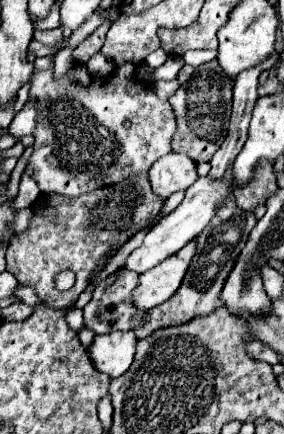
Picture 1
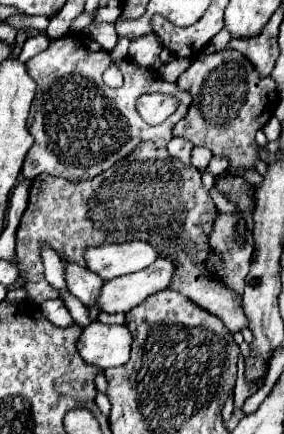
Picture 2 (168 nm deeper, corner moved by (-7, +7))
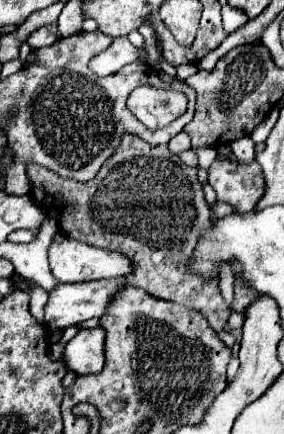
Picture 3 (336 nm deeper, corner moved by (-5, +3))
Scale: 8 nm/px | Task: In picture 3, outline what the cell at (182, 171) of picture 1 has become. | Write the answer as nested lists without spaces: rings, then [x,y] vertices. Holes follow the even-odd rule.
[[[181,131],[179,135],[175,135],[175,137],[169,141],[169,151],[171,151],[171,153],[181,153],[181,151],[185,151],[185,149],[191,149],[191,141],[189,141],[189,135]]]

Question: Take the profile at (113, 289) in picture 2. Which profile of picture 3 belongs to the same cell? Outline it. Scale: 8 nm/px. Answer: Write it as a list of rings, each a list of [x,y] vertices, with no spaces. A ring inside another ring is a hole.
[[[123,277],[103,279],[103,281],[89,281],[89,283],[57,283],[55,289],[49,293],[45,305],[45,325],[49,329],[67,329],[71,325],[79,325],[91,317],[101,317],[109,307],[113,293],[125,285]]]

